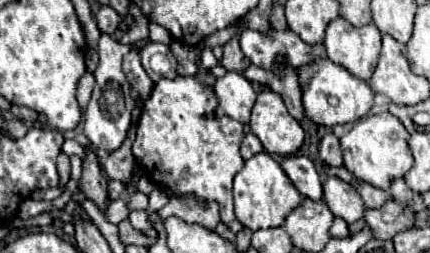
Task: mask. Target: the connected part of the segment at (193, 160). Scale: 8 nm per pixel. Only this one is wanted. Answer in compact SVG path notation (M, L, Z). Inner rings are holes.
M181 77L175 79L159 79L149 95L149 99L143 105L139 125L137 125L137 137L133 141L133 155L137 161L141 161L145 173L149 179L161 187L171 189L173 195L187 195L193 193L201 201L217 201L221 207L221 221L237 233L243 225L237 221L233 213L233 177L243 167L243 157L239 155L241 139L245 137L243 125L229 117L213 117L207 119L205 115L217 109L217 97L209 85L199 83L195 77Z

